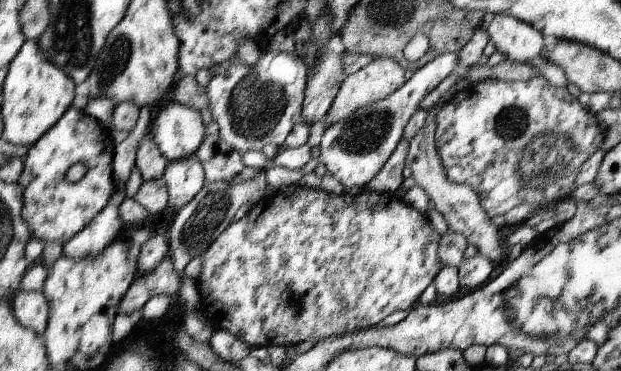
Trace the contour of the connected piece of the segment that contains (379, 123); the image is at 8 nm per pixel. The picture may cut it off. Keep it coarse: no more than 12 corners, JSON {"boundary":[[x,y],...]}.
{"boundary":[[444,52],[392,96],[326,127],[317,161],[346,189],[394,155],[420,102],[452,73]]}

